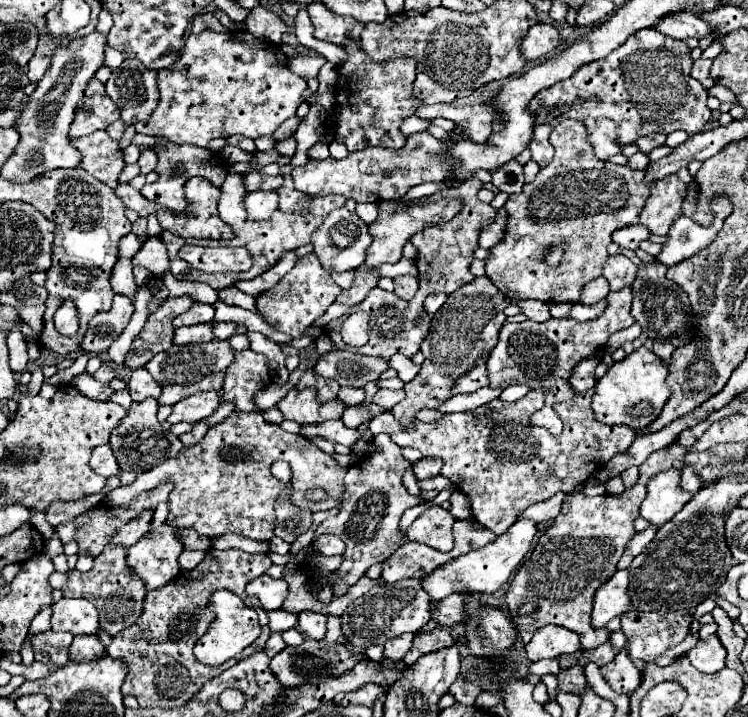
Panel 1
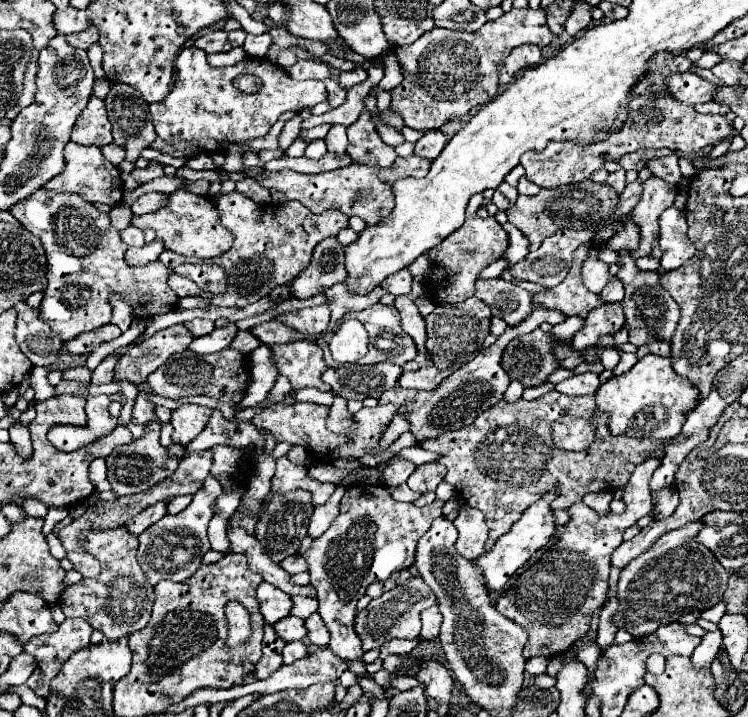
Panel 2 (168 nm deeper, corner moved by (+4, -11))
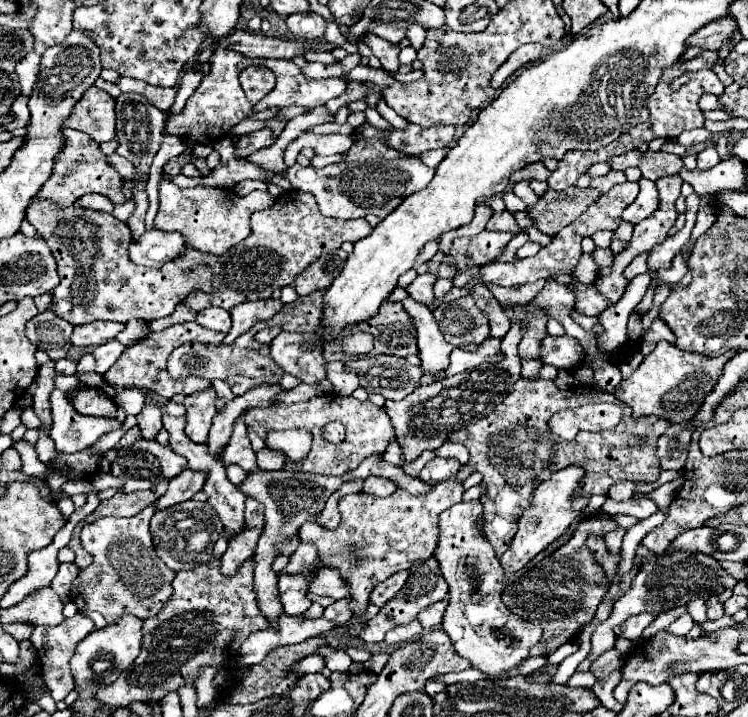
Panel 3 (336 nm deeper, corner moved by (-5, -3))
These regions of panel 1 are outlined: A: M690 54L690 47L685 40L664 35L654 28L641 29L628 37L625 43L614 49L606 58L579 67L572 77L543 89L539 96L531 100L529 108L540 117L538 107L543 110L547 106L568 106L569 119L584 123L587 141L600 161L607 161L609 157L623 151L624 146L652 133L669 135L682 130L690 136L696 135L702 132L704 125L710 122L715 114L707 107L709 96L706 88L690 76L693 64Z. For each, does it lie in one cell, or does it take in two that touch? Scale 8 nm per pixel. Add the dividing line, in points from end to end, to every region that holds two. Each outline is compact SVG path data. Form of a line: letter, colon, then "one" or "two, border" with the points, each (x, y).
A: one

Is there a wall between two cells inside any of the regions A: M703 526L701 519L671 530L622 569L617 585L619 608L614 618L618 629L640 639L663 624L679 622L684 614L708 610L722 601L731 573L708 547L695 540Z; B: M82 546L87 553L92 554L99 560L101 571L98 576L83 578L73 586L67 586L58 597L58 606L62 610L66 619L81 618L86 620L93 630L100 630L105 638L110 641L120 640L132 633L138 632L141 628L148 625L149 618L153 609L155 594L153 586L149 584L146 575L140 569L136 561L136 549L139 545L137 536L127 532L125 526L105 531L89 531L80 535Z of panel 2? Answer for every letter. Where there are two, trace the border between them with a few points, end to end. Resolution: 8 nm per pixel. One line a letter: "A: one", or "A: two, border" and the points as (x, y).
A: one
B: one

